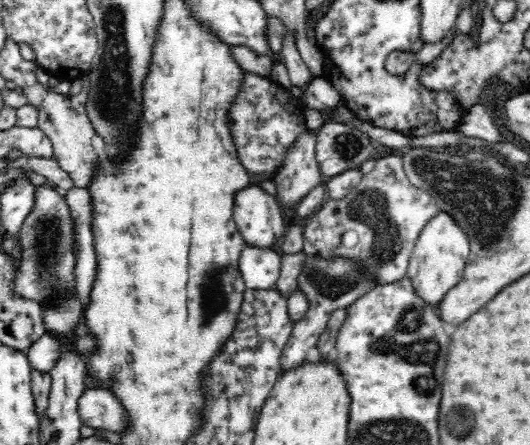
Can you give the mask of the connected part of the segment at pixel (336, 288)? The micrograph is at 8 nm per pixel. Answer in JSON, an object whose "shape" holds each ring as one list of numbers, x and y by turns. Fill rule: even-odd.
{"shape":[[305,253,305,257,304,268,297,278,297,288,303,290,310,306,306,316,293,324,291,336,287,340,280,358,280,372,302,366,306,362,304,358,306,358,308,350,316,347,320,334,324,332,324,326,333,313,340,308,346,309,350,304,354,304,360,296,364,296,376,285,376,279,366,277,366,267,358,259,344,259,344,257,324,259,320,255,308,253]]}

